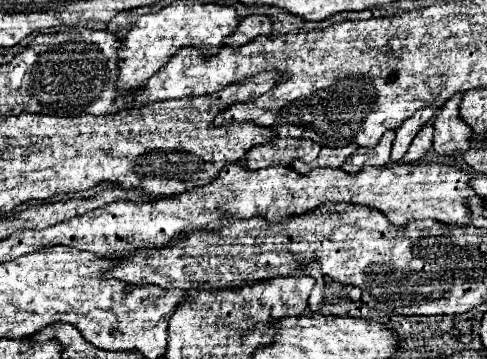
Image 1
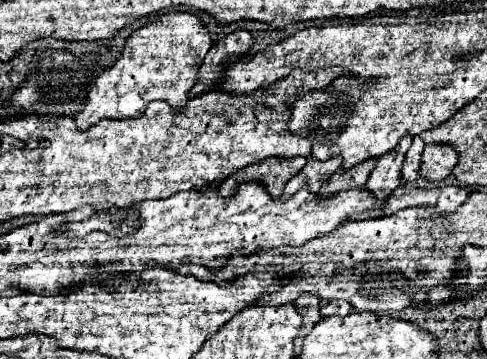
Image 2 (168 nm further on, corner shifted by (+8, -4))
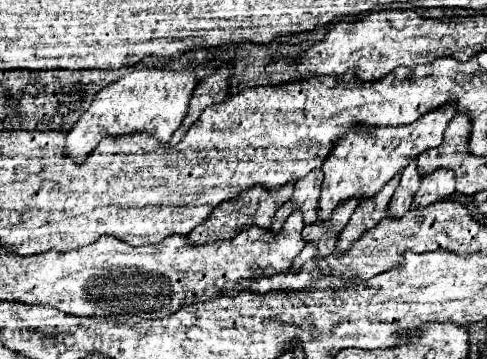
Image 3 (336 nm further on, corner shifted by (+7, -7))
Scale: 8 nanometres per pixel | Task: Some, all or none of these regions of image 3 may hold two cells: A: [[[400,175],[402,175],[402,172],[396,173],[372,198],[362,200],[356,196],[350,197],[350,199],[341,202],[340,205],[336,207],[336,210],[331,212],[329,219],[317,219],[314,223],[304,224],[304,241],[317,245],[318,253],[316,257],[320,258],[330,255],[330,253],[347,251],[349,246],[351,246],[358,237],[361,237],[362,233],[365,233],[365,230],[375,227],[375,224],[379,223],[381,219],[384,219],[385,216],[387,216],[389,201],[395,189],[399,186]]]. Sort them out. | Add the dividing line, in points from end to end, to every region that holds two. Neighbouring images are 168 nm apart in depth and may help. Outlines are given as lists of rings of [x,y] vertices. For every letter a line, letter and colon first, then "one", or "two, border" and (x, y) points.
A: two, border (359, 199), (346, 225), (337, 236), (336, 251)

